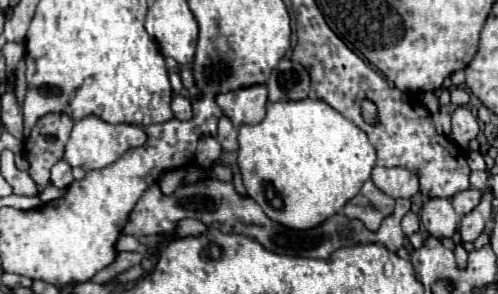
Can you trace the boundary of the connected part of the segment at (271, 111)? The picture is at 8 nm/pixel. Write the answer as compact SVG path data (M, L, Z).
M304 98L304 100L296 100L288 102L268 102L266 106L266 118L260 122L260 124L244 124L240 126L240 132L238 132L238 142L240 142L240 150L238 150L238 166L240 166L240 172L242 172L242 166L244 166L244 186L246 186L246 192L252 200L256 200L256 204L260 204L260 208L264 210L264 214L268 218L272 218L274 222L280 222L284 224L286 228L292 228L292 230L308 230L308 228L314 228L318 224L322 224L326 218L330 218L332 214L340 212L342 206L352 198L356 196L356 192L360 192L362 184L370 178L370 172L376 164L376 150L374 146L368 142L368 136L358 128L354 126L350 120L346 120L340 112L336 112L332 106L328 106L324 100L312 100L312 98Z

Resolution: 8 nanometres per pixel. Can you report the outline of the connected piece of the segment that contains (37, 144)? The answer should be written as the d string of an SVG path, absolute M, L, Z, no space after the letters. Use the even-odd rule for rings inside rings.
M46 114L24 140L24 154L30 162L30 176L40 188L50 184L50 168L64 156L74 122L68 114Z

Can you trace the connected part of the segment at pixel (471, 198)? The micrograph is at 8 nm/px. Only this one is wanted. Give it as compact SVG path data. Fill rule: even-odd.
M470 188L470 190L458 192L452 198L452 206L454 206L454 210L456 210L458 216L464 216L464 214L472 212L480 204L480 198L482 198L482 192L476 190L476 188Z

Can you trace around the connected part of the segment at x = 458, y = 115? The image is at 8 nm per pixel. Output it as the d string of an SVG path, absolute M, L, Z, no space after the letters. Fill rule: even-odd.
M458 106L458 108L452 112L452 134L450 134L450 138L452 138L458 146L466 148L466 144L468 144L472 138L476 138L476 134L478 134L478 120L472 116L470 108Z

